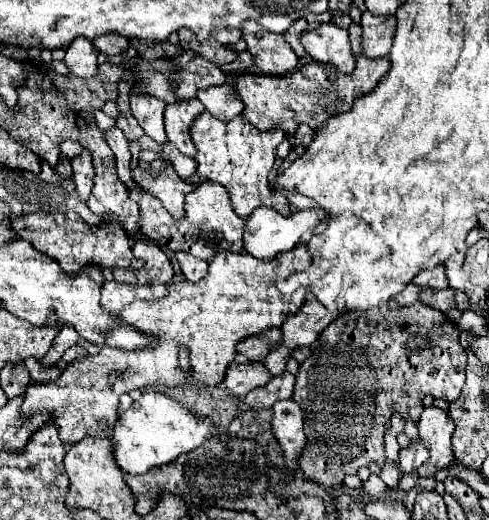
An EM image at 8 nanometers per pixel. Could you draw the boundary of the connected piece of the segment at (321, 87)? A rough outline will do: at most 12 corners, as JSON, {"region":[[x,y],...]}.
{"region":[[357,57],[349,75],[303,63],[235,81],[243,117],[293,135],[351,109],[389,71]]}

